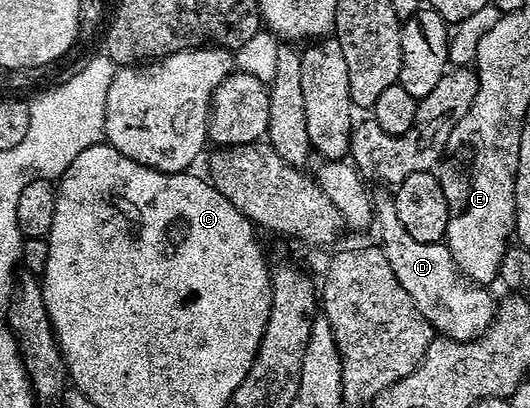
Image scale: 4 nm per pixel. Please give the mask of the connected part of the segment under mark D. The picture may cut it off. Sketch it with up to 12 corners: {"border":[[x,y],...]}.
{"border":[[393,194],[373,222],[396,281],[439,336],[468,343],[496,299],[460,278],[445,242],[416,241]]}

